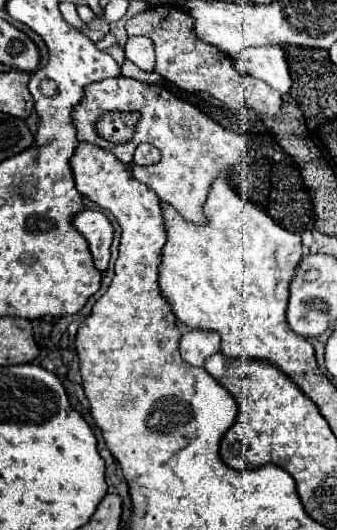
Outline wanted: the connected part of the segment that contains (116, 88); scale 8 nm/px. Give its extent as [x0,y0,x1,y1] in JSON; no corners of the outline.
[73,77,248,225]

